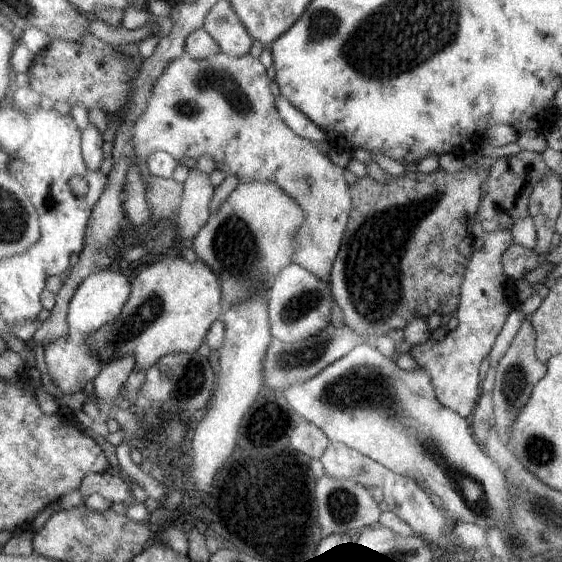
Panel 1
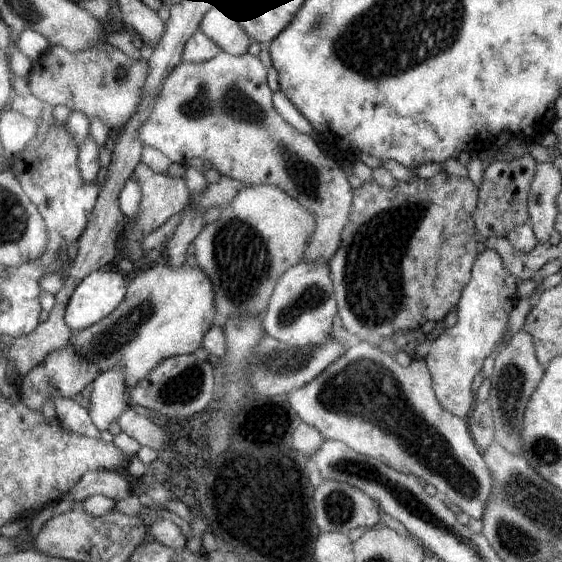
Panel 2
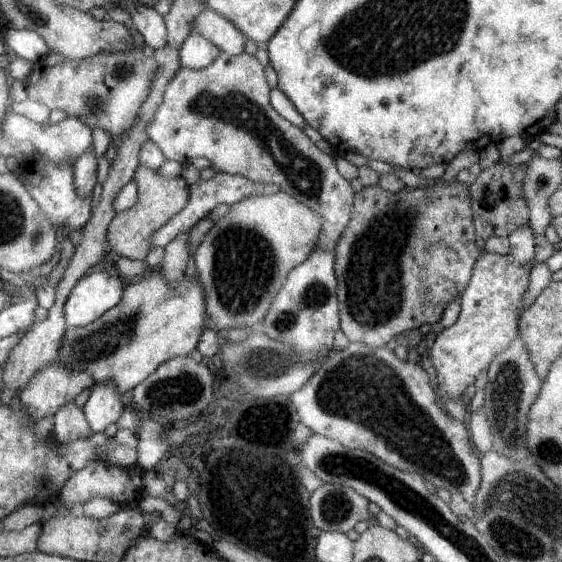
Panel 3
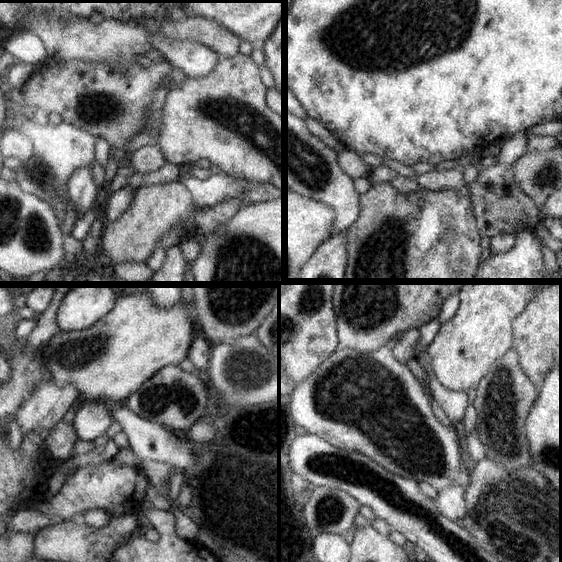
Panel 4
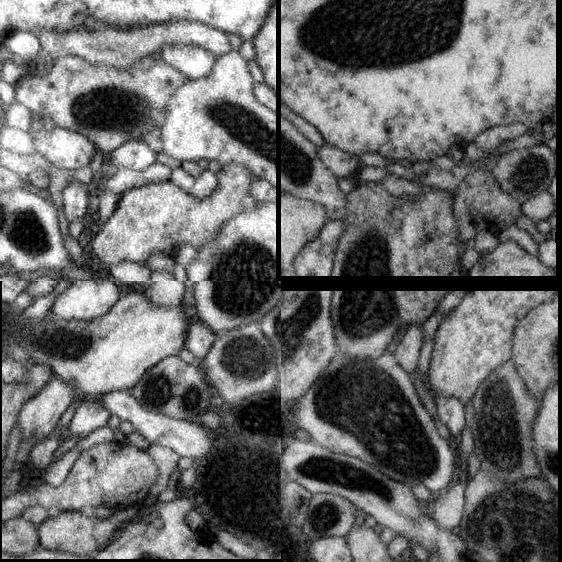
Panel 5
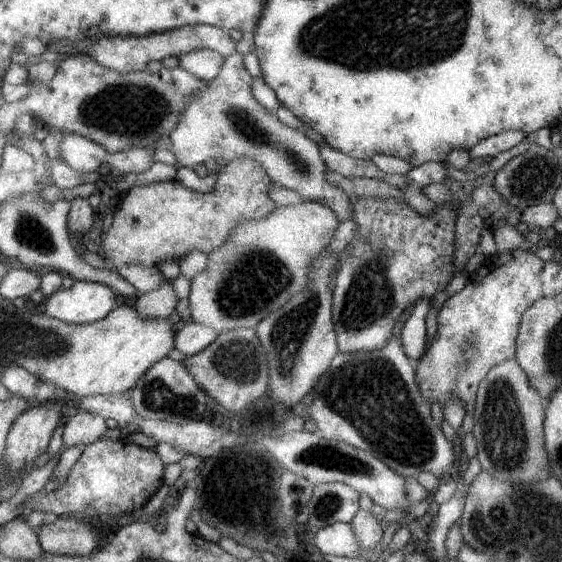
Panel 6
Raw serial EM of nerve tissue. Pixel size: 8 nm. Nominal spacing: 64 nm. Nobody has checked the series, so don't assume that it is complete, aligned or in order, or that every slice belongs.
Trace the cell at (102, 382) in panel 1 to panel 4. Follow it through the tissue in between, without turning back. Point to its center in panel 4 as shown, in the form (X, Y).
(93, 417)

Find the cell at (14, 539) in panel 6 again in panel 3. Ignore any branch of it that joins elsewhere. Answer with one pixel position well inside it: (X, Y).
(8, 544)

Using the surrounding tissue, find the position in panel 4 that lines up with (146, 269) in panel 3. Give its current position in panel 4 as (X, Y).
(146, 271)

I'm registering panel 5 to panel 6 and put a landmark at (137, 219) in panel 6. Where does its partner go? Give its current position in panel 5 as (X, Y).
(131, 219)

